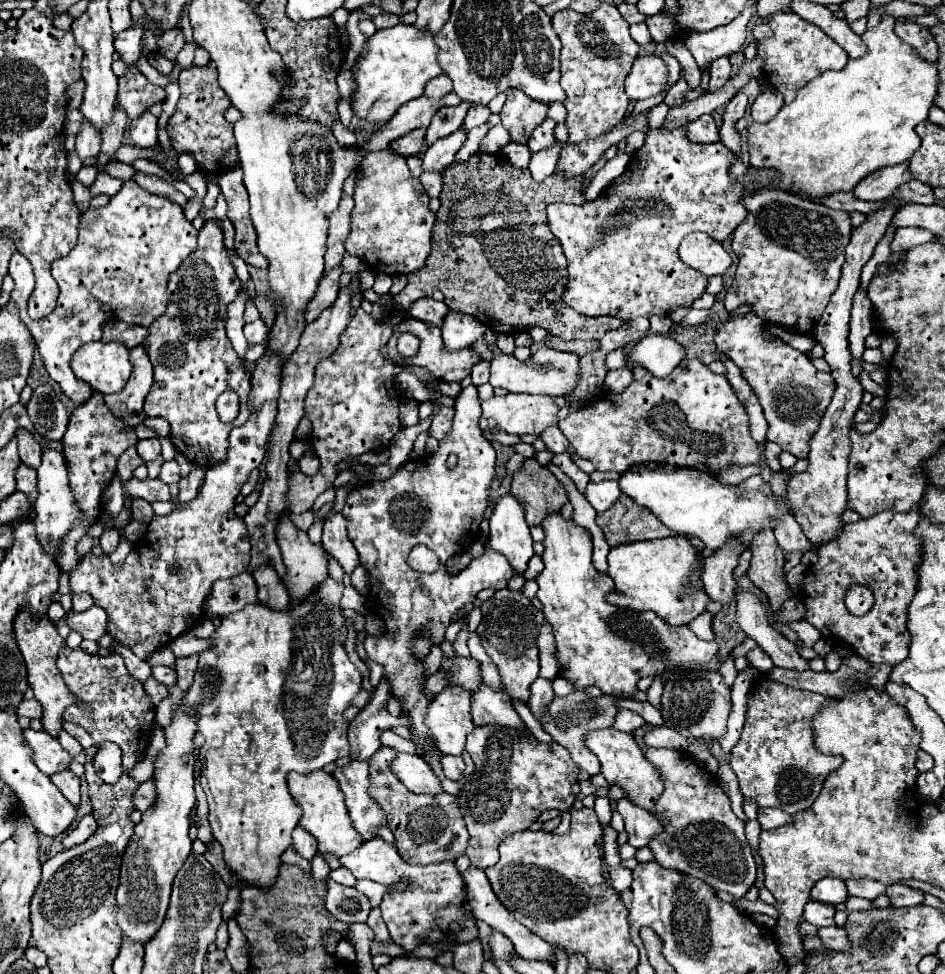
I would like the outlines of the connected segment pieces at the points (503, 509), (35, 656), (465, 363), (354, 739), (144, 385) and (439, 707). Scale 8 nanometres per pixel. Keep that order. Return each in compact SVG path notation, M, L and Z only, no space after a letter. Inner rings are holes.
M512 493L496 497L494 513L490 517L490 537L488 543L494 551L502 553L516 573L524 573L530 557L534 555L532 549L532 535L530 527L526 525L524 507Z
M22 609L16 619L14 619L14 637L18 641L18 647L22 651L22 657L26 661L28 667L28 683L34 689L34 697L42 703L42 725L48 733L52 733L52 737L58 735L58 731L62 729L62 713L68 705L80 705L78 697L72 697L72 691L64 685L58 669L56 669L56 657L60 653L60 649L64 647L64 639L58 635L56 625L50 621L48 615L44 617L34 617L28 609Z
M406 317L406 319L402 321L402 325L398 325L398 329L392 333L392 337L390 337L390 341L388 341L388 355L390 355L392 361L394 361L394 359L400 359L400 355L398 355L398 351L396 351L396 339L398 339L402 333L412 333L412 335L416 335L416 337L420 339L420 351L418 351L418 355L412 357L412 365L426 367L438 381L448 381L448 383L458 381L458 383L460 383L466 375L470 375L472 365L480 361L480 357L478 357L472 349L464 349L464 351L458 351L458 353L446 351L444 345L442 345L440 329L434 327L434 325L426 325L424 321L416 321L416 319L412 319L412 317Z
M380 679L378 689L368 703L348 725L348 737L350 737L350 757L358 761L370 759L380 749L380 733L386 729L392 729L396 725L404 725L410 729L410 716L402 715L392 717L386 709L388 699L392 697L392 685L388 685L388 679Z
M144 345L130 349L130 361L134 371L128 385L116 395L104 395L104 403L118 419L122 419L128 427L134 427L146 419L142 405L152 385L152 363L148 361Z
M446 687L432 699L426 713L426 727L434 745L444 755L462 755L466 737L474 729L470 715L472 695L460 687Z

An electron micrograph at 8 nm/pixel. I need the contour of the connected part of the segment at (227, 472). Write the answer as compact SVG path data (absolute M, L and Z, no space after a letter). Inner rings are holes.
M266 355L256 361L256 369L252 373L252 395L248 399L250 417L246 419L244 425L234 427L230 431L226 461L214 463L212 467L206 469L204 483L200 485L200 491L192 501L180 505L176 511L172 511L166 517L154 517L148 525L144 539L134 545L134 549L124 559L124 563L114 565L106 555L96 557L92 553L86 553L80 559L78 567L70 571L70 591L92 595L94 603L104 607L104 611L108 613L108 635L118 639L124 647L130 647L132 653L138 655L140 659L146 659L154 651L166 647L170 641L190 631L202 619L204 601L212 591L214 581L230 579L238 573L244 573L250 565L248 531L242 517L234 513L234 505L252 469L256 469L266 455L266 443L276 417L276 397L278 397L280 377L282 377L280 365L282 363L280 359L276 359L276 355Z

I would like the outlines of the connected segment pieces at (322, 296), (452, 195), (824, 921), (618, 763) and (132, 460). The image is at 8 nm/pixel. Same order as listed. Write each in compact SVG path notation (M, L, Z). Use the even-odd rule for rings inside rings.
M342 265L326 271L322 275L322 281L320 281L320 287L316 291L316 297L308 303L308 315L306 315L306 321L314 321L322 309L330 307L336 297L338 297L338 291L340 291L340 275L342 275Z
M498 153L498 155L472 155L468 161L454 161L444 173L442 173L442 193L440 193L440 201L442 201L442 207L438 209L436 213L436 225L434 225L434 233L432 233L432 251L426 259L426 265L418 271L412 271L408 275L408 285L394 297L394 305L400 307L402 311L408 311L410 305L422 297L432 297L432 293L438 289L444 293L444 303L452 309L452 311L460 311L460 313L468 313L472 317L476 317L480 323L484 323L490 331L494 331L496 335L500 333L506 333L506 335L518 335L522 331L530 331L532 327L544 327L546 331L550 331L552 335L560 337L560 339L602 339L602 335L610 329L618 329L622 325L622 321L618 317L584 317L580 313L576 313L572 307L566 305L564 301L564 289L566 289L566 283L568 283L568 263L566 263L566 257L562 253L562 245L556 241L556 237L552 235L550 227L548 227L548 221L546 221L546 205L548 203L554 203L554 201L560 201L560 203L576 203L576 205L582 205L586 203L584 199L584 175L576 175L576 177L564 177L564 173L560 171L554 171L548 179L544 179L542 183L536 183L530 175L528 169L518 169L514 167L508 157L504 153Z
M808 901L804 907L804 919L816 927L828 927L834 925L834 905L826 905L822 901Z
M598 729L598 731L588 731L584 737L584 745L600 759L602 763L602 775L610 785L620 785L626 791L626 797L632 799L636 805L648 809L654 813L654 803L662 793L662 779L658 777L658 771L646 761L642 755L640 747L636 745L634 737L616 729Z
M132 447L132 449L126 449L122 455L120 455L120 461L118 461L118 469L116 469L116 475L120 477L120 481L122 481L122 487L130 481L130 477L132 477L132 471L136 469L136 465L145 464L140 457L138 457L138 453L136 453L136 449Z

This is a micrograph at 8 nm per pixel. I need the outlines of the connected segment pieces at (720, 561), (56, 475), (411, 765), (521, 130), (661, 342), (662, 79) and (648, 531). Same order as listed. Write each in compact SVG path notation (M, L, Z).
M734 539L704 559L704 565L706 565L702 575L704 589L710 595L710 599L722 603L722 607L728 607L734 599L734 591L736 591L734 569L738 561L736 557L742 551L744 551L742 543Z
M46 449L42 453L42 465L38 467L38 499L34 503L36 509L36 535L40 543L44 545L44 551L56 557L56 545L64 537L64 533L72 527L72 523L78 521L78 509L72 499L70 487L68 487L68 471L66 471L66 461L62 451L58 449Z
M398 753L396 761L392 761L392 771L412 793L426 793L426 795L444 793L440 779L434 775L432 767L420 755Z
M508 89L506 95L508 99L500 111L502 125L508 129L514 143L526 143L532 129L546 119L548 107L544 103L532 101L518 89Z
M646 335L628 353L626 367L644 367L654 377L666 377L684 359L684 347L666 335Z
M658 55L636 57L632 71L626 77L626 95L632 101L656 97L668 89L668 67Z
M624 493L608 511L596 515L596 523L604 531L610 547L672 535L672 531L666 529L666 525L654 513L648 513L648 509L636 505L636 501Z

